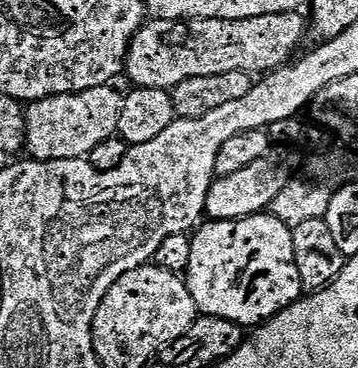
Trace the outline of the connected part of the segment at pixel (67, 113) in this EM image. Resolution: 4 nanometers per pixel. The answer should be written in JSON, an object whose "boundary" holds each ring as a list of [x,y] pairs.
{"boundary":[[[119,75],[106,85],[79,93],[45,97],[25,110],[25,150],[35,161],[59,161],[69,157],[89,158],[97,145],[102,145],[118,132],[120,111],[126,102],[128,81]]]}

